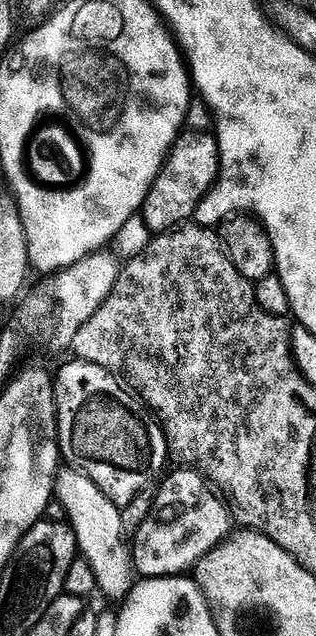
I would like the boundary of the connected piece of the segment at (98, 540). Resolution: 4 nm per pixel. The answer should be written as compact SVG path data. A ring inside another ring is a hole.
M69 468L59 469L54 479L53 493L56 502L62 505L65 521L74 531L81 557L85 558L92 572L95 574L97 589L108 600L123 599L129 593L136 581L136 571L131 547L122 539L122 514L123 511L114 505L88 476L79 470Z

